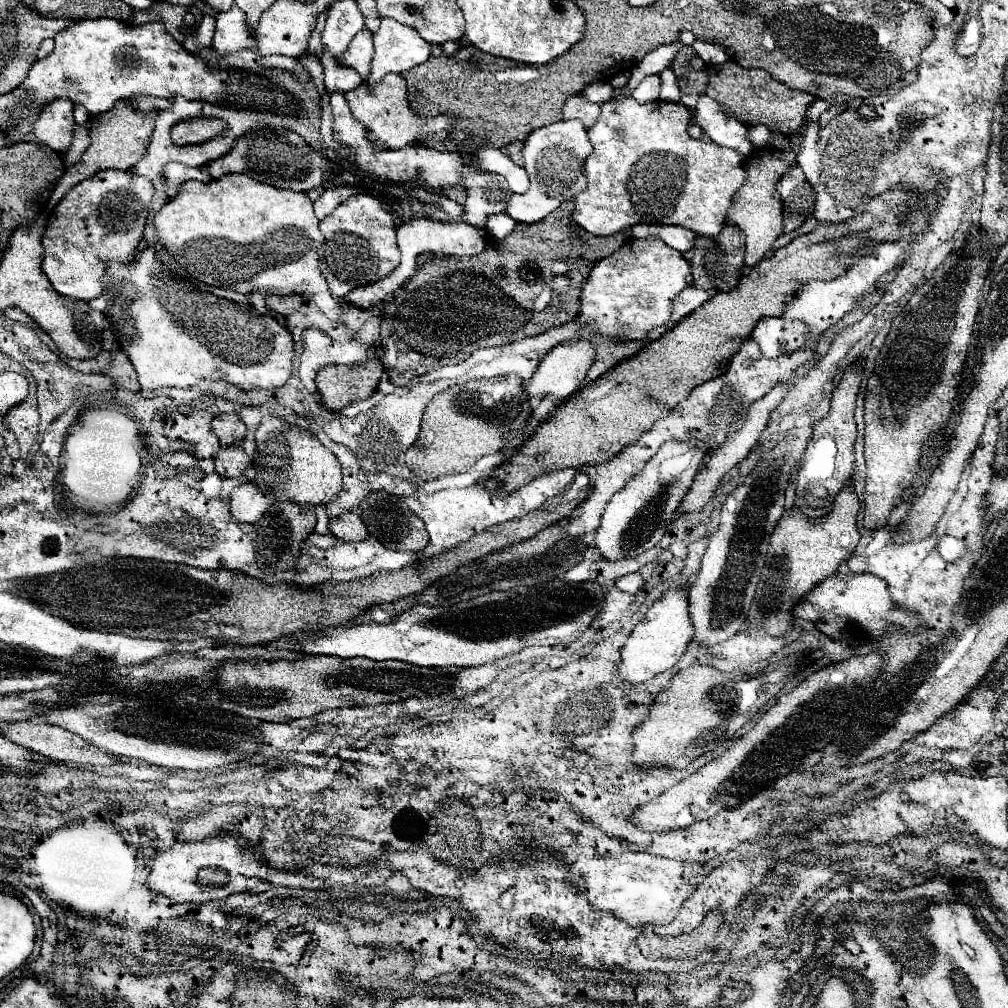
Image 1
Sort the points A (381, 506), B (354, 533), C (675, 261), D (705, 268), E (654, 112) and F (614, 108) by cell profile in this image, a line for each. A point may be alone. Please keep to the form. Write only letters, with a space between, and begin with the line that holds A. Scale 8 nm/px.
A
B
C
D
E F

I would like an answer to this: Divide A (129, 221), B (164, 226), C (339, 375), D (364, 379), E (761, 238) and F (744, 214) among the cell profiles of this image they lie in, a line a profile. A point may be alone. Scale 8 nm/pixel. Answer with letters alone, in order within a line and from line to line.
A
B
C D
E F

